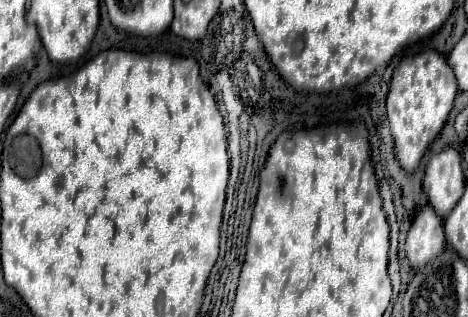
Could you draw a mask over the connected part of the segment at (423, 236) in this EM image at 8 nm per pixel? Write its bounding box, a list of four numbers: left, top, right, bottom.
[406,206,444,268]

